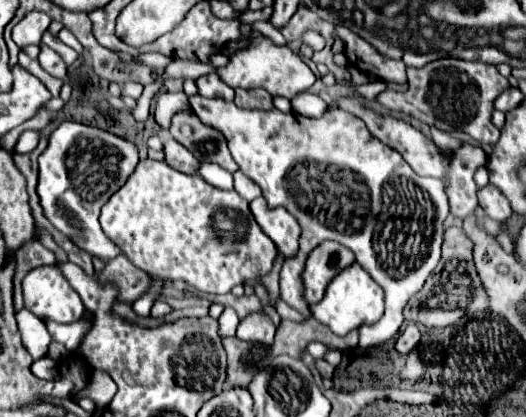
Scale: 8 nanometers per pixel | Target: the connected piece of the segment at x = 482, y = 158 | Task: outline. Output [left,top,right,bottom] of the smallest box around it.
[444,144,486,220]

